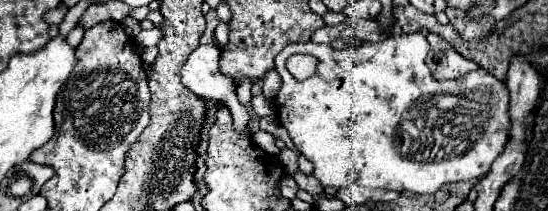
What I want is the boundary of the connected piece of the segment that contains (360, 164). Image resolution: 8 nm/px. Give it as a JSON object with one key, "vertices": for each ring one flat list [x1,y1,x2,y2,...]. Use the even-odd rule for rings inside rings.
{"vertices":[[409,33,409,35,397,35,397,37,389,37,385,39,385,49,377,49,377,43,371,41,363,41,361,45,357,45,359,49,343,49,343,51,335,51,335,49,283,49,277,57,275,57,275,69,281,75,281,89,275,97,275,111,277,111,277,121,287,129,289,137,293,139,295,147,299,149,301,155,305,155,311,163,313,163,313,175,319,179,319,183,323,187,347,187,351,183,357,183,361,187,381,187,381,189,395,189,395,191,413,191,419,195,427,195,427,193,435,193,441,185,445,183,455,183,455,181,469,181,475,177,483,177,489,173,491,163,495,161,495,157,503,151,507,139,509,139,509,91,505,87,505,83,501,83,499,79,495,79,491,73,487,73,485,69,477,69,473,73,467,73,461,79,451,79,451,81,437,81,429,67,425,65,425,57,429,53,429,43,425,39,423,33],[293,53,309,53,313,57,319,59,317,65,317,73,305,81,295,79,287,67,285,61,289,55]]}

